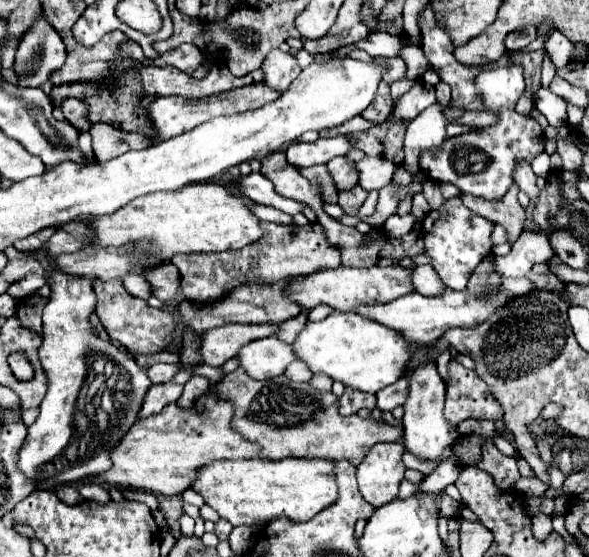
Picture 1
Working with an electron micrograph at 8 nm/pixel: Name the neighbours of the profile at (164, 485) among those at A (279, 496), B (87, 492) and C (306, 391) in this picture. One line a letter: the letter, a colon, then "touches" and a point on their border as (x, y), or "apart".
A: touches (222, 459)
B: touches (98, 482)
C: touches (233, 417)

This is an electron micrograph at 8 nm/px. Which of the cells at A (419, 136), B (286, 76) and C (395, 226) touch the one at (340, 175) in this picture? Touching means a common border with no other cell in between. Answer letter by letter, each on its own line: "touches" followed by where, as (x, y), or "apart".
A: apart
B: apart
C: apart

